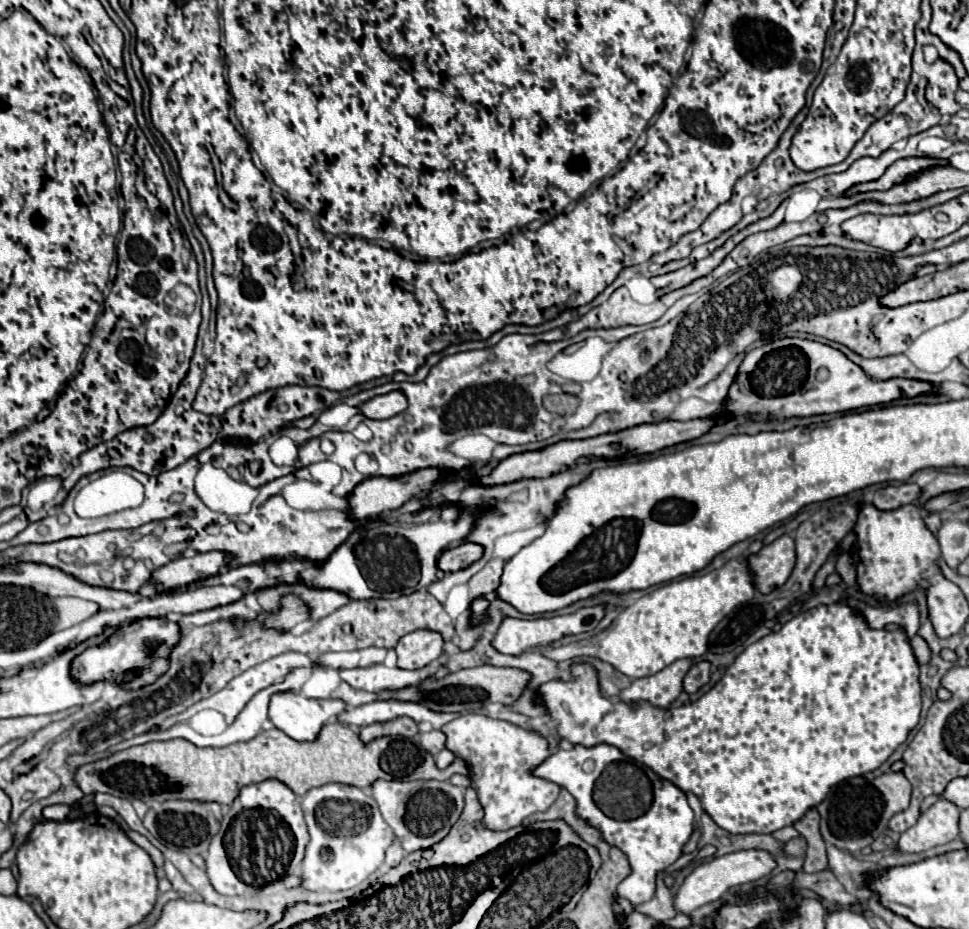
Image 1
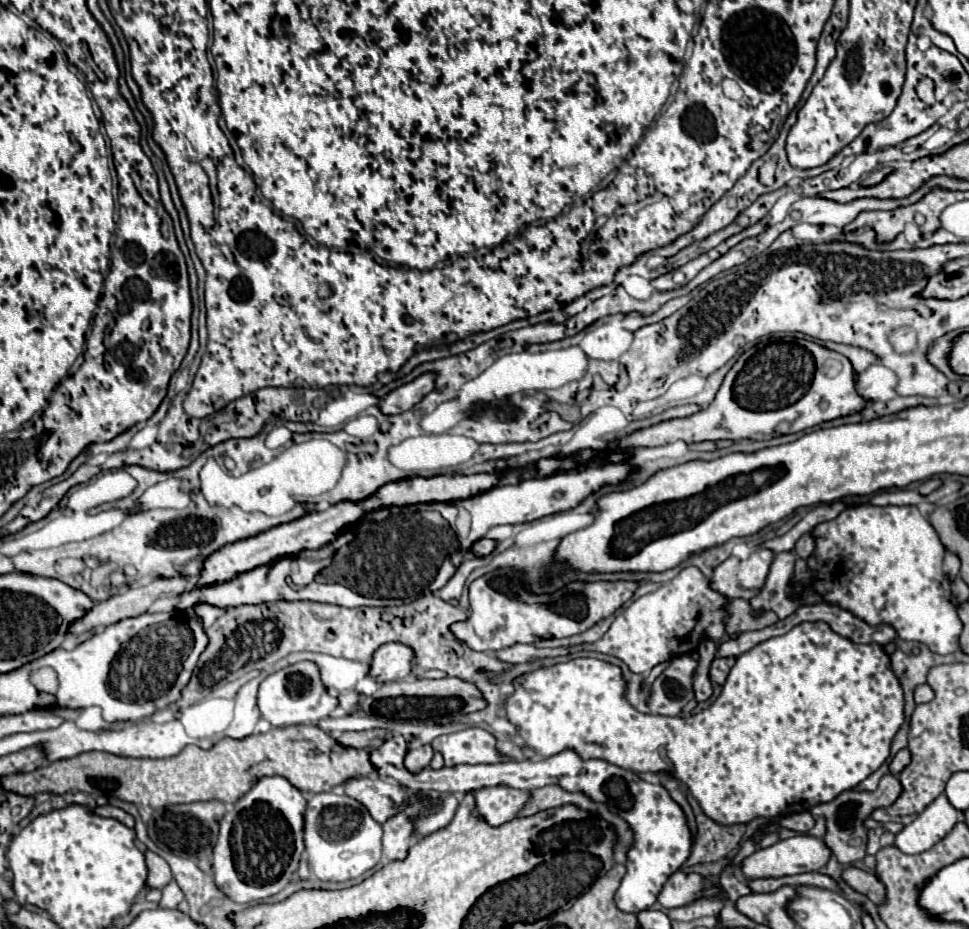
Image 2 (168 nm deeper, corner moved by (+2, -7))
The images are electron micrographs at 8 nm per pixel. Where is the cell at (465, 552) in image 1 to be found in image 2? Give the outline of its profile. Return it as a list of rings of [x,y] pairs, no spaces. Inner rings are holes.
[[[479,539],[473,547],[471,547],[471,551],[475,553],[475,555],[479,555],[479,557],[483,557],[483,555],[489,555],[493,549],[495,549],[495,541],[493,539]]]

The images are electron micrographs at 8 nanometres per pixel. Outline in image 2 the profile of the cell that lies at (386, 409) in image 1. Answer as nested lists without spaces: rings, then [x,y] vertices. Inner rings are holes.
[[[427,371],[419,377],[415,377],[411,383],[405,383],[401,387],[397,387],[395,391],[391,391],[383,401],[381,401],[381,411],[385,415],[397,415],[403,411],[413,409],[429,391],[433,391],[435,387],[435,379],[437,373]]]

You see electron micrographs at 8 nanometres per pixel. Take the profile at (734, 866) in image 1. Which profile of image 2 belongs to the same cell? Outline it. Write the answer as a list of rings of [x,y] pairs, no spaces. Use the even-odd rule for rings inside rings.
[[[795,835],[791,839],[781,839],[775,845],[767,849],[759,849],[753,855],[749,855],[741,863],[741,873],[745,879],[759,879],[759,877],[783,877],[783,875],[797,875],[807,871],[819,871],[827,865],[831,857],[829,847],[825,847],[825,841],[813,835]]]

